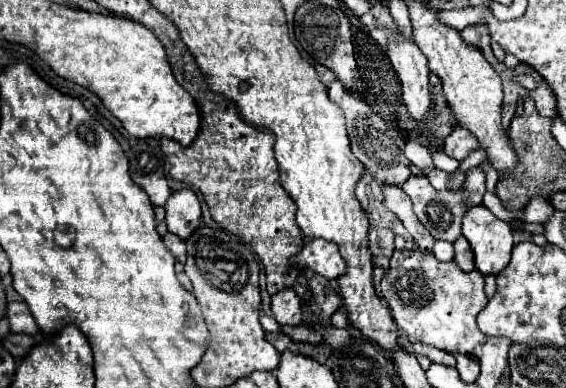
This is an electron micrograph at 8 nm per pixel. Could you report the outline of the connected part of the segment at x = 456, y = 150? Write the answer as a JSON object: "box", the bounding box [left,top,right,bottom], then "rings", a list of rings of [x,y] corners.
{"box":[446,128,480,162],"rings":[[[454,128],[454,132],[450,136],[446,136],[446,154],[450,158],[456,158],[458,162],[462,162],[472,150],[476,150],[480,144],[476,140],[476,136],[466,130],[466,128]]]}

